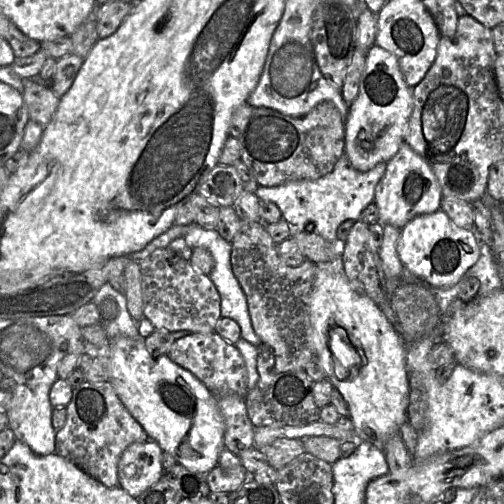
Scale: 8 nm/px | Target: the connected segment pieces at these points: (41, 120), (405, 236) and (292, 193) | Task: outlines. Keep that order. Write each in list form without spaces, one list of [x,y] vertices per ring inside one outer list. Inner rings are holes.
[[[21,79],[24,85],[22,95],[30,121],[39,123],[44,129],[52,120],[60,98],[52,91],[50,84],[43,84],[39,79]]]
[[[439,209],[430,214],[417,215],[401,228],[397,252],[399,260],[409,272],[423,278],[432,286],[450,287],[477,262],[480,247],[474,229],[456,226]]]
[[[344,151],[344,153],[340,157],[340,159],[336,163],[336,165],[334,166],[333,170],[330,173],[326,174],[325,176],[323,176],[319,179],[290,181],[290,182],[281,184],[281,185],[278,185],[278,186],[274,186],[274,187],[259,186],[255,190],[254,194],[258,198],[260,198],[262,201],[268,201],[268,202],[272,202],[272,203],[276,204],[281,211],[282,219],[284,219],[288,224],[290,224],[292,226],[292,228],[295,228],[295,230],[315,233],[315,234],[320,235],[322,238],[324,238],[325,240],[330,241],[330,242],[343,242],[343,251],[344,251],[344,242],[345,241],[341,241],[337,238],[337,235],[336,235],[337,228],[339,227],[340,224],[342,224],[346,220],[357,221],[358,219],[361,218],[362,211],[372,201],[374,201],[376,186],[379,183],[379,181],[381,180],[381,178],[383,177],[385,171],[386,171],[386,162],[379,162],[371,170],[366,171],[366,172],[360,172],[360,171],[354,169],[351,166],[350,162],[349,162],[349,159],[348,159],[347,155],[345,154],[345,151]]]

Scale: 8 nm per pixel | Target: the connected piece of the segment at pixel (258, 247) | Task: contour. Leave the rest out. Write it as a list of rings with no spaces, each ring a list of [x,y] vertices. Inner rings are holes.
[[[241,221],[241,226],[232,240],[231,264],[248,303],[254,331],[269,344],[289,369],[304,370],[315,358],[311,340],[309,298],[317,263],[306,260],[297,267],[285,264],[278,255],[277,244],[265,229],[264,223]]]

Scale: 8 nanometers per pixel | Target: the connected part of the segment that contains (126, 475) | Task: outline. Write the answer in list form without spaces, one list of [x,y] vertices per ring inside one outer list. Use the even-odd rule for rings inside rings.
[[[151,439],[128,446],[118,462],[118,487],[136,498],[156,484],[164,474],[162,453],[159,444]]]

